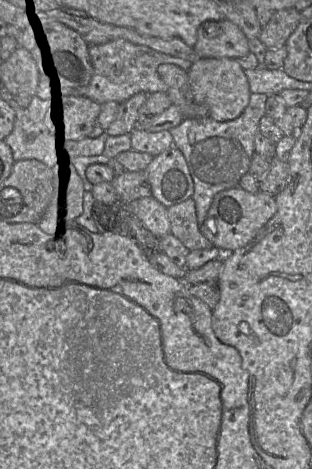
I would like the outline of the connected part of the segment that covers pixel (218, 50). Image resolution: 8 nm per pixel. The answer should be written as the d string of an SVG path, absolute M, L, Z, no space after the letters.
M230 20L220 22L221 33L208 38L202 31L203 23L197 31L197 41L193 46L200 58L244 58L249 53L248 39L241 29Z

